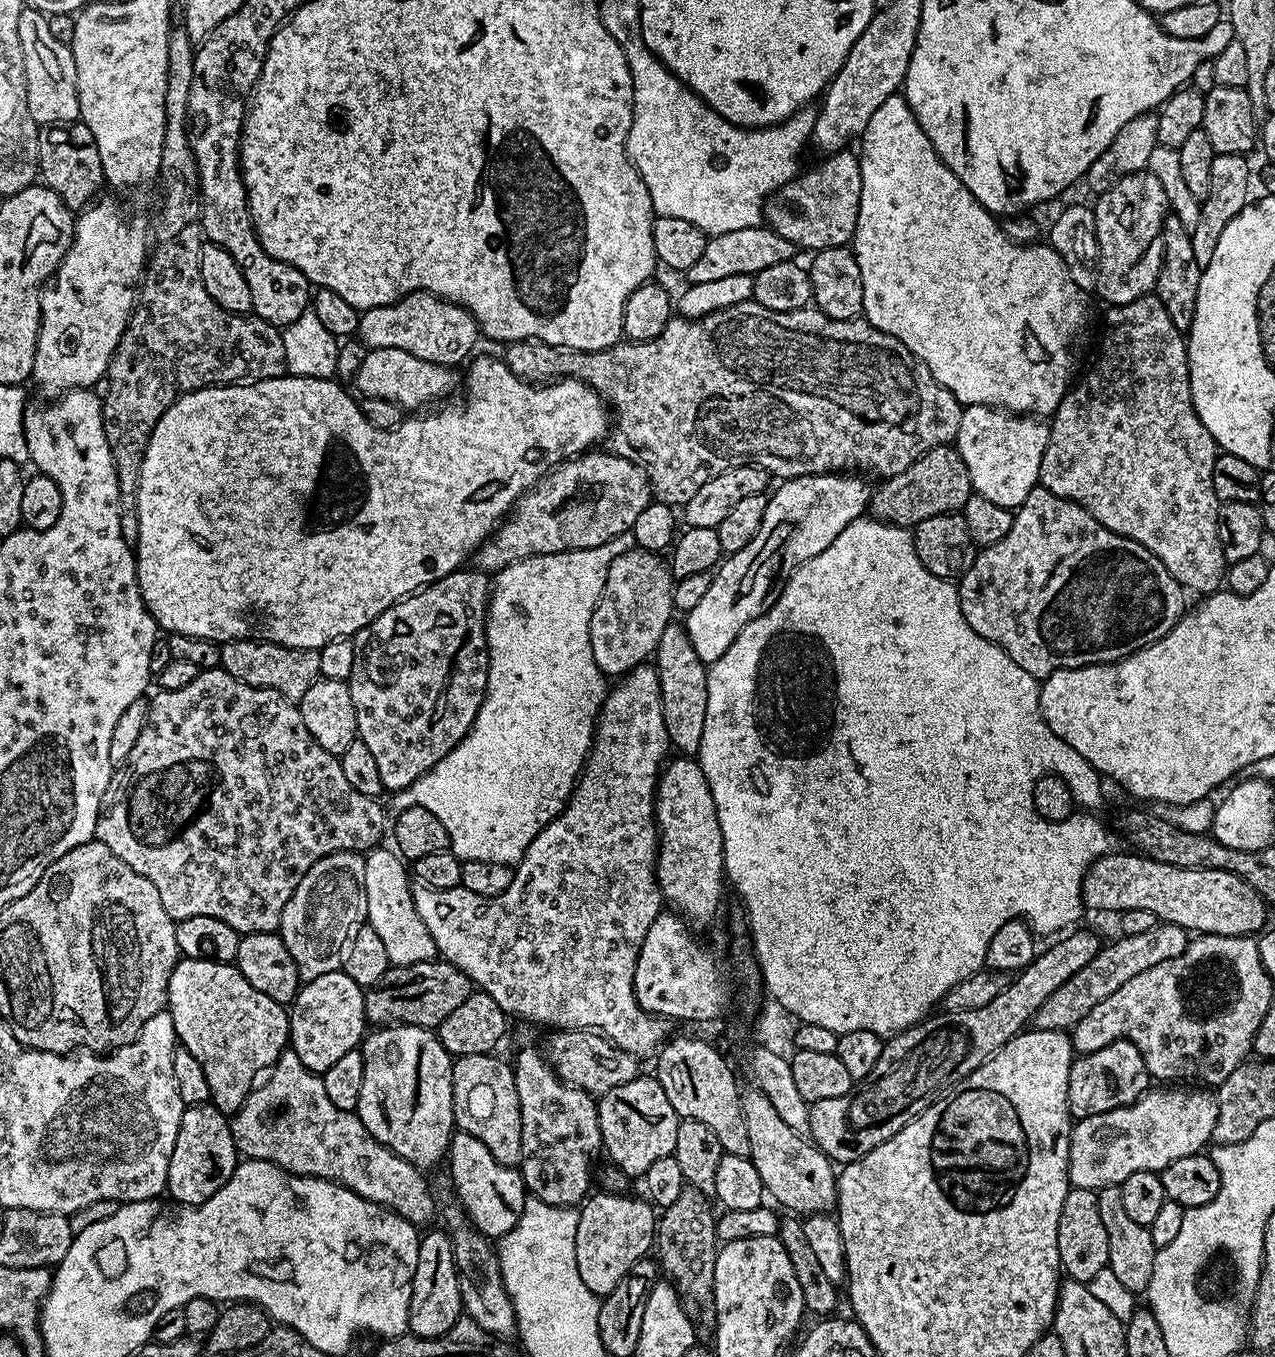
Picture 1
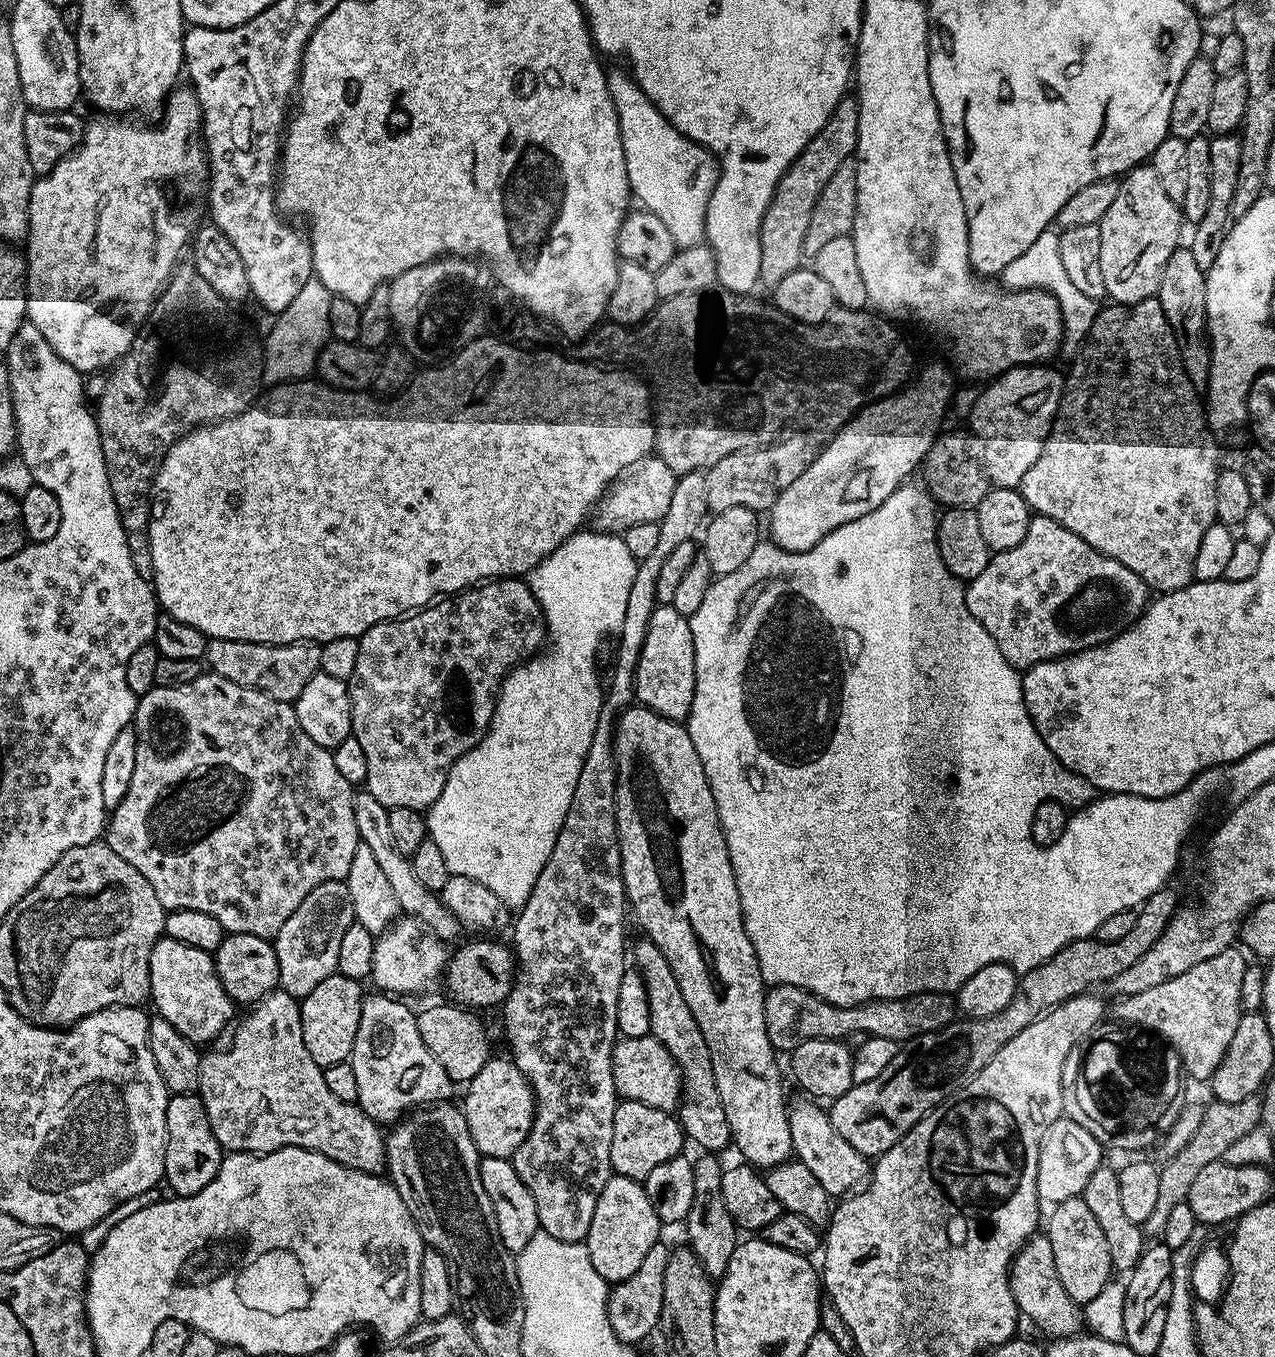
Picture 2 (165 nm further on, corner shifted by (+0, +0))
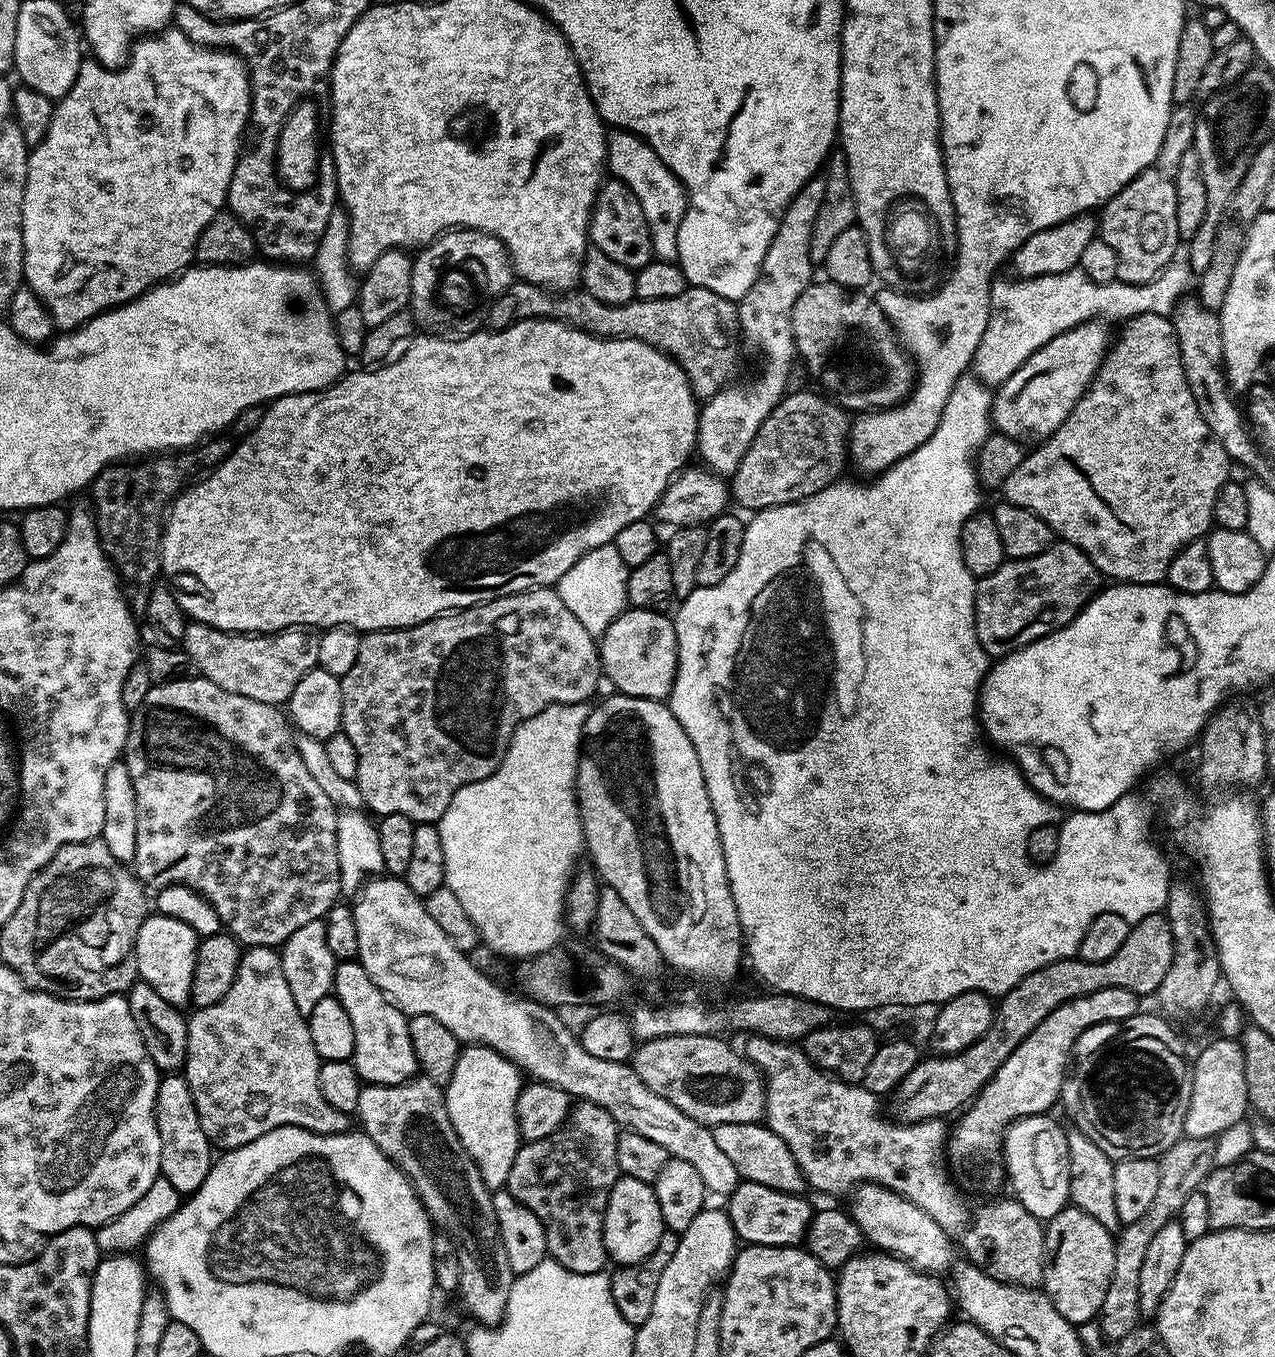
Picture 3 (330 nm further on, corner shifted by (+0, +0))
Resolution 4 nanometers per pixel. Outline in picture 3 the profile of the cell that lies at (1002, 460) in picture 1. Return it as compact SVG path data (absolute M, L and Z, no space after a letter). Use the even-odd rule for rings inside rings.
M1103 319L1088 320L1085 324L1074 326L1066 330L1066 334L1058 334L1042 350L1034 353L1024 365L1006 382L995 389L992 399L992 423L995 431L1002 436L1013 436L1015 440L1029 442L1028 440L1039 441L1047 438L1066 422L1066 418L1074 410L1074 406L1084 397L1085 392L1092 385L1096 372L1102 366L1104 357L1107 356L1110 347L1110 335L1108 336L1109 325Z

